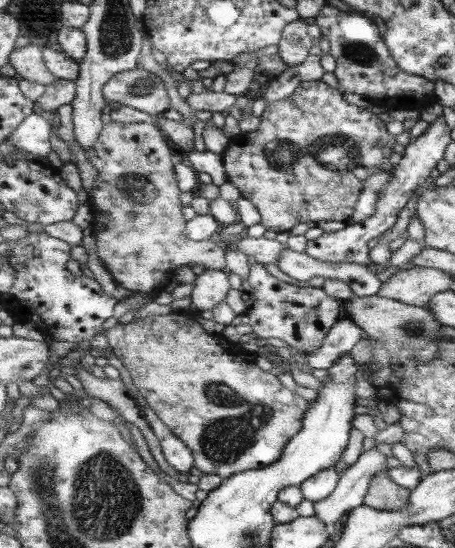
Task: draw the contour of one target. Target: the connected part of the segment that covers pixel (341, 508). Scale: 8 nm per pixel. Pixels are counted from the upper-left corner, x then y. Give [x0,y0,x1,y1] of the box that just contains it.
[314,448,390,529]

